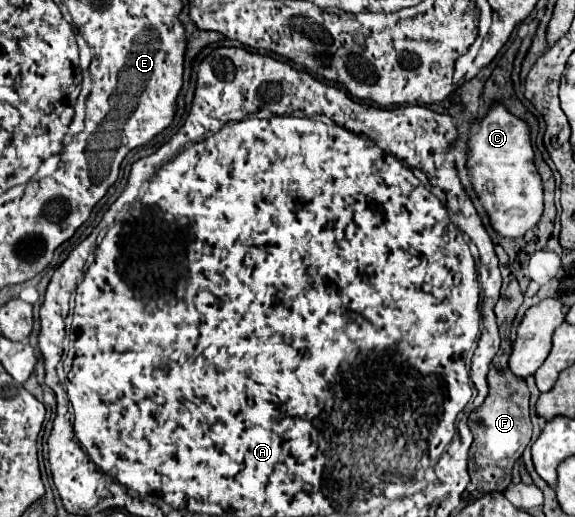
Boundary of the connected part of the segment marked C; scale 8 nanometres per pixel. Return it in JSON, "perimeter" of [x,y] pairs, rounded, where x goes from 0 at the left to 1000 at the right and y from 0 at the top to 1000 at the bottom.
{"perimeter":[[[861,201],[819,251],[823,255],[812,275],[812,325],[823,340],[823,364],[850,414],[854,437],[882,460],[910,456],[944,414],[944,360],[927,317],[920,248],[910,232],[882,217],[878,205]]]}

